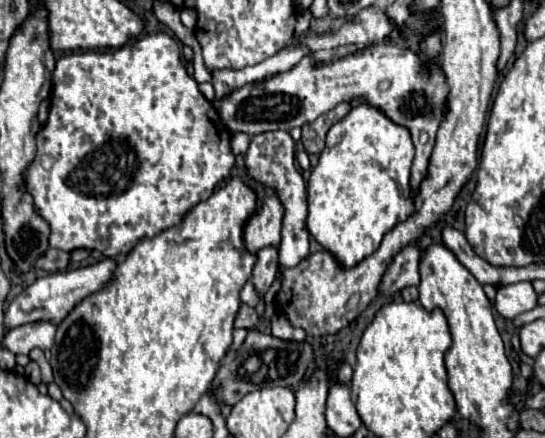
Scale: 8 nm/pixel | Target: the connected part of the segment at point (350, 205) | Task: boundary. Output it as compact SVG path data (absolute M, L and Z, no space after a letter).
M369 104L355 106L341 122L337 122L329 134L327 144L319 156L319 164L313 168L307 184L307 230L309 234L333 254L341 268L353 268L367 256L371 256L381 244L383 236L399 222L405 222L415 214L415 206L409 190L409 174L415 148L407 128L393 124L379 110Z

